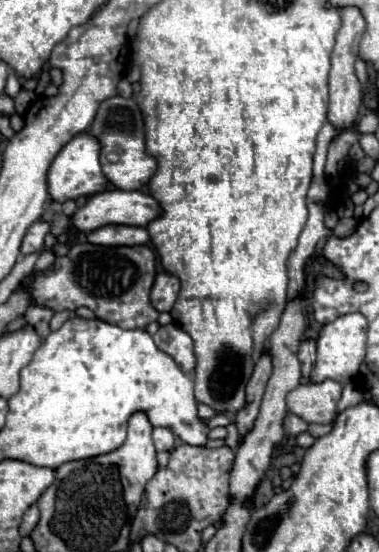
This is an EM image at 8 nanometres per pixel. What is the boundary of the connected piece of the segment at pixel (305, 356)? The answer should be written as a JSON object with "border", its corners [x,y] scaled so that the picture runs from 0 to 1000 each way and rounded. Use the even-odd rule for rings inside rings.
{"border":[[[831,616],[794,620],[794,627],[789,627],[789,656],[794,656],[799,685],[815,685],[821,667],[831,659]]]}

